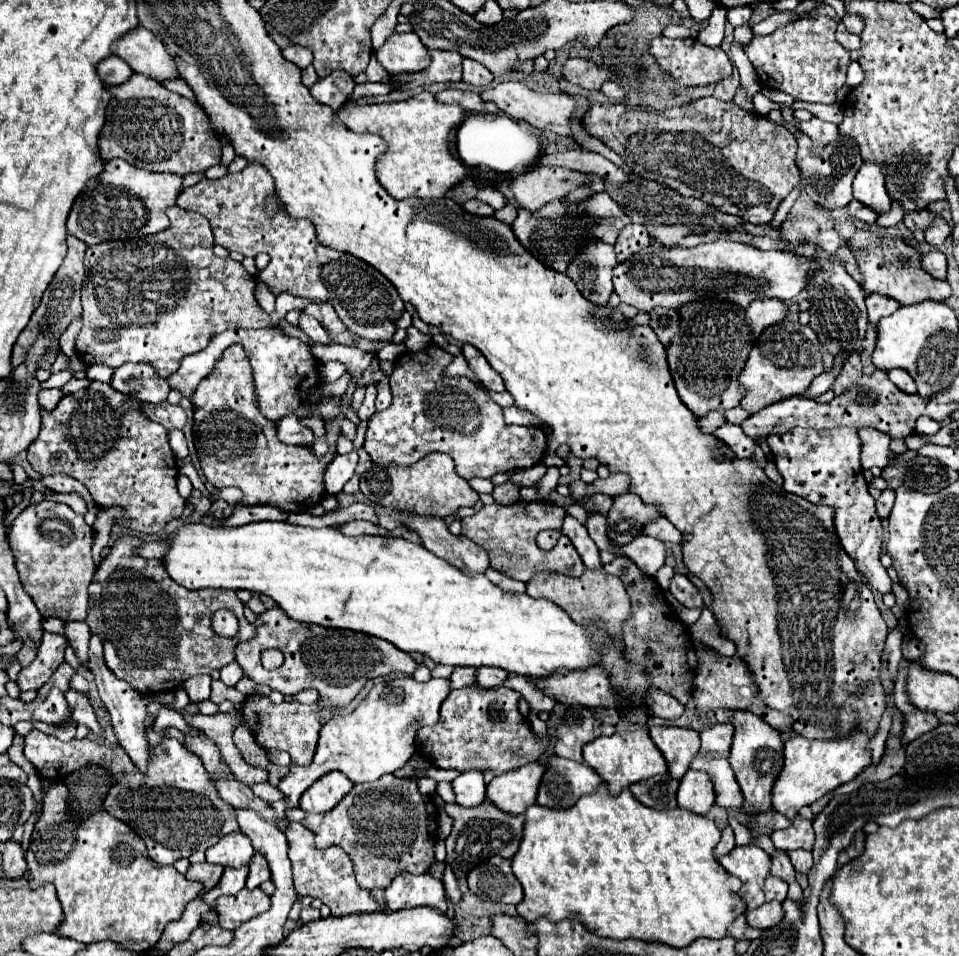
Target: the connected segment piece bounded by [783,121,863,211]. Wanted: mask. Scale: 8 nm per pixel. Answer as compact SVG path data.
M783 121L783 127L787 127L787 129L795 135L797 143L799 143L797 167L799 167L805 175L809 175L809 183L807 183L807 187L805 187L807 195L809 195L817 205L821 205L823 209L831 209L831 211L833 211L833 209L847 207L849 201L853 199L851 181L853 181L855 173L859 171L859 167L861 167L861 163L863 163L863 159L861 159L861 155L859 155L857 143L855 143L853 139L849 139L849 137L839 137L835 143L829 143L819 157L813 157L813 155L811 155L811 139L809 139L805 133L797 131L797 127L791 125L789 121Z

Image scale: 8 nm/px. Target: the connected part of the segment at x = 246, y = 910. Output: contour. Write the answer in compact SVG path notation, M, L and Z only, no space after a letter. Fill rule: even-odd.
M241 889L237 895L219 897L215 903L215 911L219 915L219 925L223 929L237 929L247 919L267 911L271 905L269 897L261 889Z

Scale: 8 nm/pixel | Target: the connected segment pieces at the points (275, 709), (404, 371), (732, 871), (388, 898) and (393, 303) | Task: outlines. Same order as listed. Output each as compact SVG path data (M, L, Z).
M253 693L253 695L247 695L247 699L243 703L243 725L251 731L257 745L267 753L271 753L275 749L287 751L291 755L293 765L309 765L311 763L311 759L315 755L317 739L319 739L319 729L333 715L339 715L339 711L319 707L319 701L315 701L311 705L283 701L277 705L269 697Z
M431 343L417 353L401 353L395 359L395 369L391 373L391 393L393 401L385 411L377 411L367 425L365 433L365 451L375 463L389 465L413 465L423 455L431 451L449 453L455 461L455 471L463 479L473 477L487 477L491 479L497 473L509 473L513 469L531 467L543 459L547 437L541 427L521 427L521 425L507 425L503 421L501 407L485 395L473 381L467 377L447 377L445 367L453 361L453 355L443 351L439 345Z
M743 845L735 847L731 853L723 855L719 859L725 871L729 875L741 879L741 889L739 897L745 901L747 909L755 909L765 903L763 897L763 881L769 875L771 867L771 857L757 845Z
M399 873L389 887L383 891L385 907L389 911L409 909L409 907L435 907L439 911L447 911L445 903L445 889L439 879L435 879L431 873L423 875L411 875L411 873Z
M249 161L239 173L227 173L213 181L203 179L201 183L187 187L177 197L177 205L207 217L217 245L239 251L245 257L267 253L271 261L259 271L257 279L265 283L271 293L327 301L355 335L369 341L391 341L397 331L395 323L405 311L405 303L401 305L401 297L393 283L365 261L317 243L315 225L309 219L293 219L283 209L267 215L267 199L277 201L273 177L261 163Z

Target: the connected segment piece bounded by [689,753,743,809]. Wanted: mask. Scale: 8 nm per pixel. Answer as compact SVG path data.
M697 753L689 765L689 769L697 769L697 771L707 771L713 785L715 785L715 793L717 793L717 805L725 807L725 809L739 809L741 805L741 789L735 781L733 769L729 765L729 761L725 757L717 757L717 755L703 755Z

